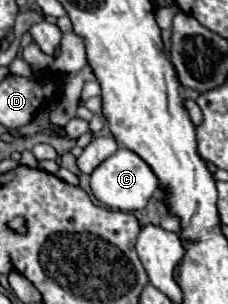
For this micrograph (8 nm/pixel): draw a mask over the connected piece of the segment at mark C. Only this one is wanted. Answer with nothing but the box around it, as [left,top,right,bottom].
[90,148,158,212]

